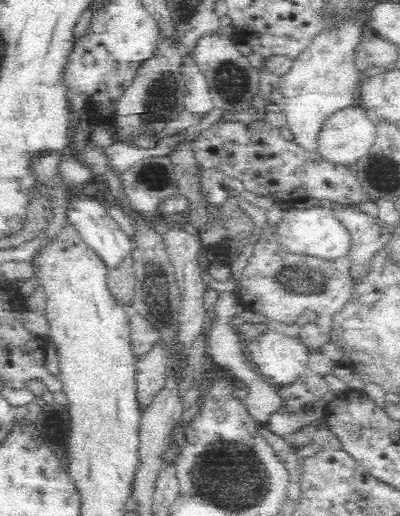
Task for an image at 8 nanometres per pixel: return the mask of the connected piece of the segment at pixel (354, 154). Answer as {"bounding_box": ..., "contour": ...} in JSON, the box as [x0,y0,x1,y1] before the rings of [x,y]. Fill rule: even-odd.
{"bounding_box":[316,106,377,167],"contour":[[[358,106],[338,110],[332,116],[325,118],[320,126],[320,132],[316,136],[316,152],[324,161],[353,167],[354,163],[368,154],[373,140],[377,134],[377,128],[365,114],[364,110]]]}

